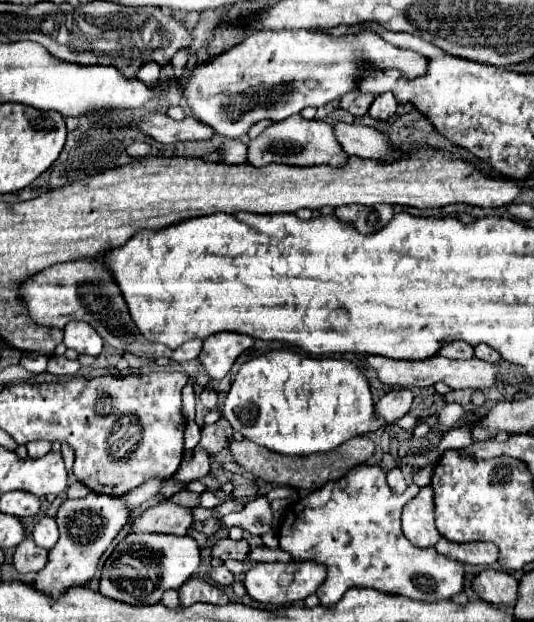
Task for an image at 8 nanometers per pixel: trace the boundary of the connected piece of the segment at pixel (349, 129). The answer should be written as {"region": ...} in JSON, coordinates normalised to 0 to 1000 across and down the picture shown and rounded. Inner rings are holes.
{"region":[[[629,195],[622,204],[629,223],[640,227],[640,240],[652,249],[670,249],[685,256],[723,256],[723,259],[742,256],[749,249],[749,243],[742,243],[727,230],[727,217],[697,204],[644,195]]]}

